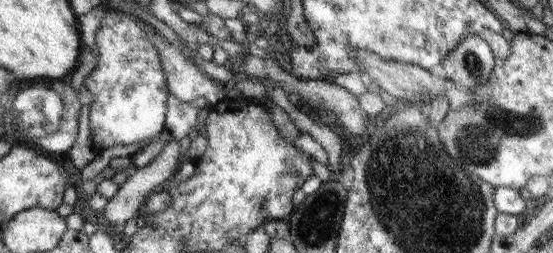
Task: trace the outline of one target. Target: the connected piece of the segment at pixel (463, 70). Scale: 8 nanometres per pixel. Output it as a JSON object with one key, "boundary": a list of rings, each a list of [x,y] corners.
{"boundary":[[[463,35],[463,41],[444,58],[442,76],[460,81],[470,91],[489,81],[496,66],[490,45],[479,35]]]}

